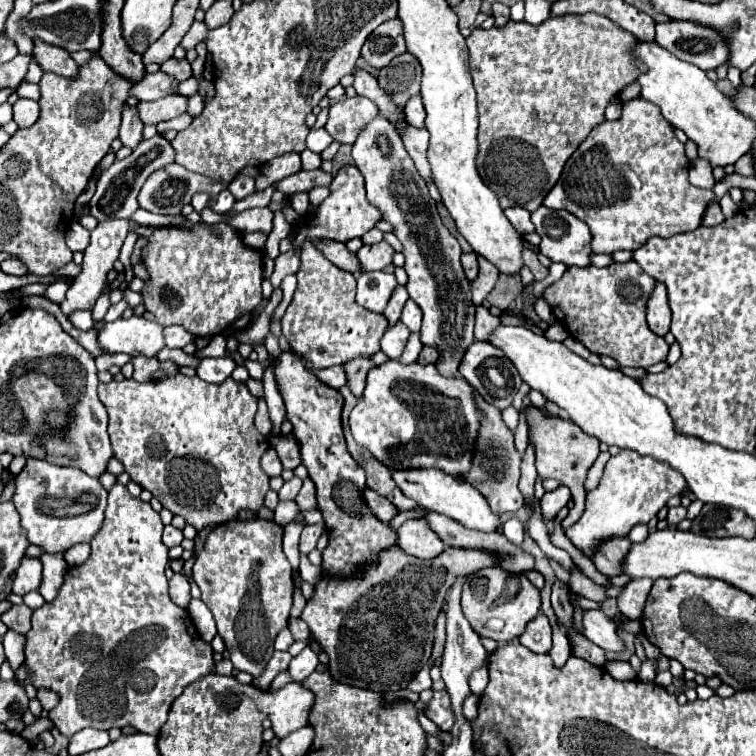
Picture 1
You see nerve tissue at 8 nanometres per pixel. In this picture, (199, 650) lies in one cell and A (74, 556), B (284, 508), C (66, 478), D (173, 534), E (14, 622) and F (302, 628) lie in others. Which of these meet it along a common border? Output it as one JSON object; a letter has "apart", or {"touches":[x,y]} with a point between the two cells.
{"A":{"touches":[85,560]},"B":"apart","C":{"touches":[103,518]},"D":{"touches":[162,539]},"E":{"touches":[31,622]},"F":"apart"}

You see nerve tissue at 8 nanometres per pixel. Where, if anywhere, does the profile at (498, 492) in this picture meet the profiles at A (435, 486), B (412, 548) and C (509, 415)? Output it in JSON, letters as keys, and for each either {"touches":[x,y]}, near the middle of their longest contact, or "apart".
{"A":{"touches":[483,497]},"B":"apart","C":{"touches":[505,423]}}

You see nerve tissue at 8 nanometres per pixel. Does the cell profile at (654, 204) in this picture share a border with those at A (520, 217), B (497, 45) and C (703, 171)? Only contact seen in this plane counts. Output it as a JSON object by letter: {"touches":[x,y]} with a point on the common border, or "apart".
{"A":"apart","B":{"touches":[569,158]},"C":{"touches":[693,184]}}

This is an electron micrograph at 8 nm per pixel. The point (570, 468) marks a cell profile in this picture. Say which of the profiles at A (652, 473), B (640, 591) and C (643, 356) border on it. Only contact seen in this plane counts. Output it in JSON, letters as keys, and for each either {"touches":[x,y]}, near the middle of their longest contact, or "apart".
{"A":{"touches":[582,513]},"B":"apart","C":"apart"}

